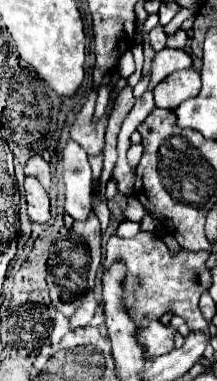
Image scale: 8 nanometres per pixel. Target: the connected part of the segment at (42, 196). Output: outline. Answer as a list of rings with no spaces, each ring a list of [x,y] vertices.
[[[26,177],[24,181],[24,195],[28,203],[28,215],[36,223],[48,223],[50,219],[50,201],[44,187],[38,183],[36,177]]]

